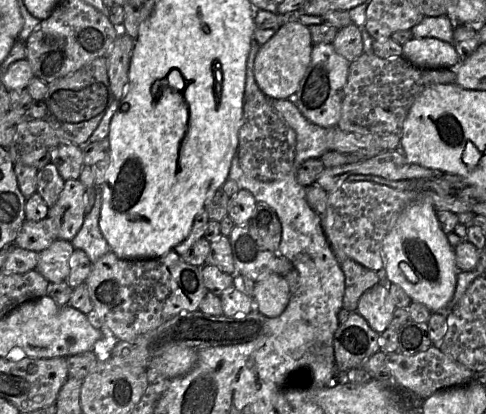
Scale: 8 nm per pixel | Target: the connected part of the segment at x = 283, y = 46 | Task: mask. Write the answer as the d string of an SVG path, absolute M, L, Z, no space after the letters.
M298 21L281 26L275 35L261 48L254 61L254 76L261 92L270 100L293 99L308 68L313 47L309 28Z

